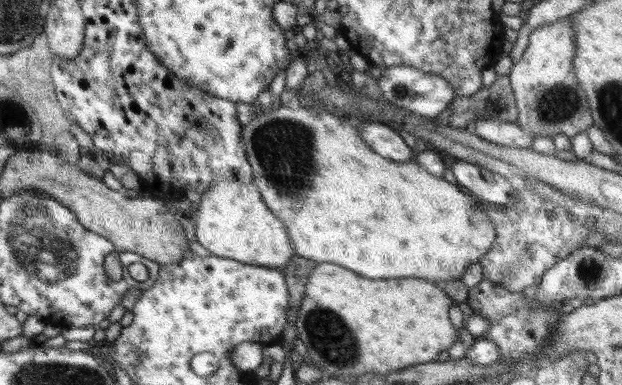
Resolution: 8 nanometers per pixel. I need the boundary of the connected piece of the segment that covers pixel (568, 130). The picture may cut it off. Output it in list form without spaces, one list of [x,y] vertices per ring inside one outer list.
[[[570,16],[534,28],[523,57],[508,74],[518,108],[516,122],[522,128],[538,136],[553,137],[564,133],[571,138],[593,125],[588,98],[574,72],[573,58],[576,53],[576,38]]]

